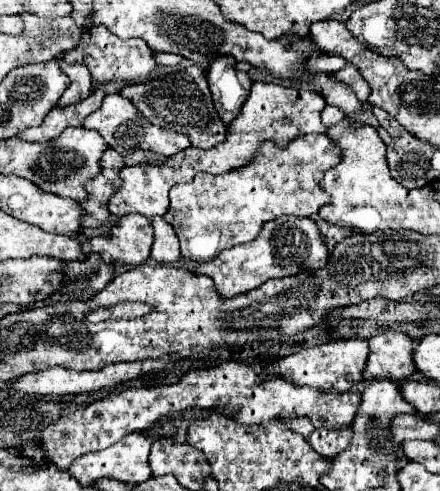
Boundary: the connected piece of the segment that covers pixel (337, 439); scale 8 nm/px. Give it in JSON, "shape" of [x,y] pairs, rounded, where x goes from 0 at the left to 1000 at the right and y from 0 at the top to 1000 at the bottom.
{"shape":[[[730,870],[730,874],[716,874],[716,882],[698,890],[698,898],[720,923],[730,923],[743,935],[757,935],[798,902],[798,870],[775,878],[743,878]]]}

